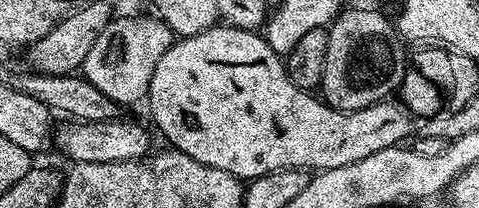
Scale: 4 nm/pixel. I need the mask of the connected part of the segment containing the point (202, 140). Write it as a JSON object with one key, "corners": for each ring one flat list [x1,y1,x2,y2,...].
{"corners":[[216,26,207,28,196,36,185,36,176,39,168,48,163,57,153,65,151,70,151,81,145,93,145,100,151,103,151,116,159,127,159,132,168,140,170,147,176,152,184,152,189,158,201,162,205,166,213,166,217,170,225,170,229,174,238,176,240,181,250,182,258,176,264,176,270,172,283,172,286,168,301,168,304,170,322,170,325,168,336,168,337,166,349,166,349,162,361,162,361,158,369,158,369,154,377,154,377,150,394,148,402,145,407,135,410,137,416,131,416,117,412,116,406,103,394,104,394,99,380,100,369,108,362,108,356,112,342,112,332,108,318,95,296,86,289,78,287,65,284,57,277,55,271,49,266,35,250,28,232,28,230,26]]}

